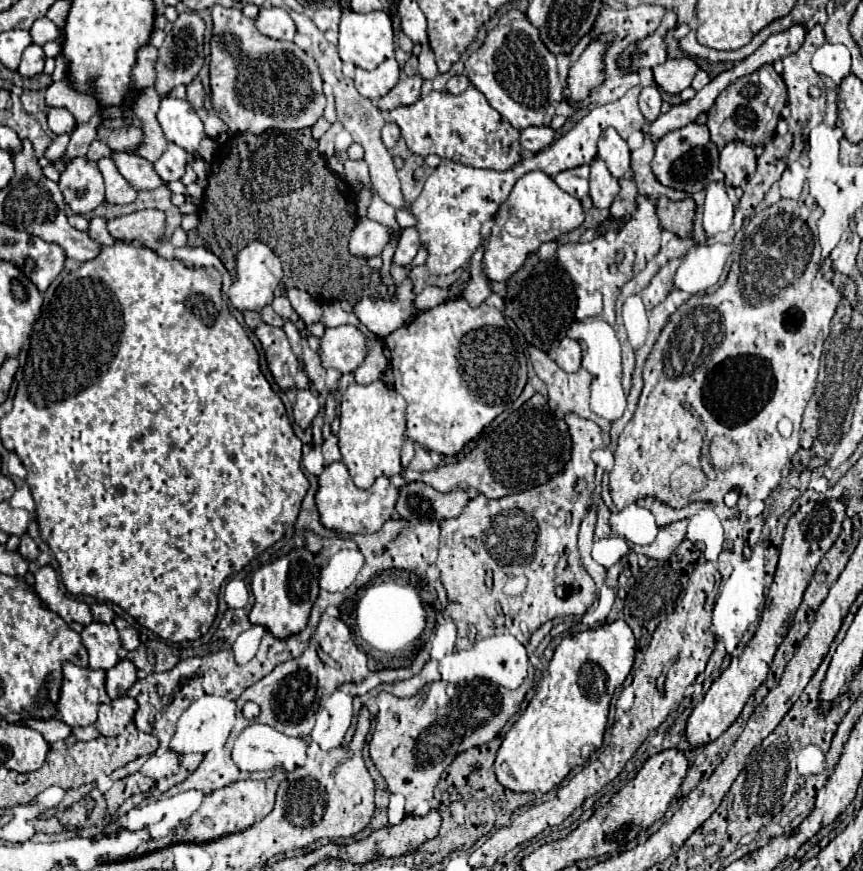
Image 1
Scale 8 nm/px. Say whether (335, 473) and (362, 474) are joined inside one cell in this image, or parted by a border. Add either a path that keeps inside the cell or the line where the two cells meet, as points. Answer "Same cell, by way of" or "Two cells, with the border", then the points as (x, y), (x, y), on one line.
Two cells, with the border (342, 461), (347, 465), (353, 483), (359, 489), (369, 489), (379, 477), (385, 476), (390, 478)

